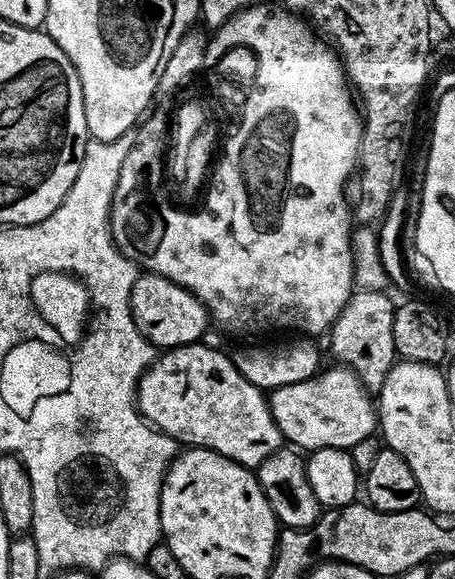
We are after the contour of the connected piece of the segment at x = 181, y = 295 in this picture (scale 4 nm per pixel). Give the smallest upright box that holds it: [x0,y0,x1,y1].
[130,272,210,350]

